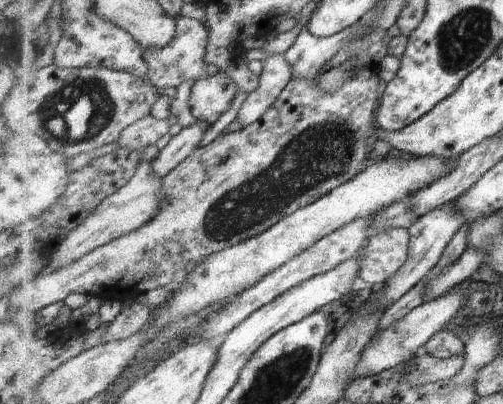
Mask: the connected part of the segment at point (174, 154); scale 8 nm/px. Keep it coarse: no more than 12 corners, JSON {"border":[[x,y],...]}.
{"border":[[198,120],[182,128],[151,161],[161,180],[184,163],[210,126]]}

